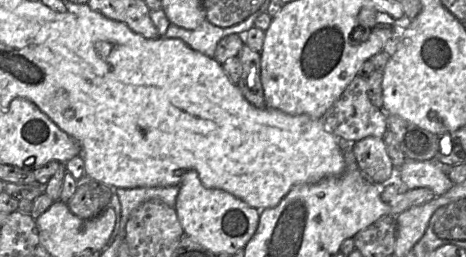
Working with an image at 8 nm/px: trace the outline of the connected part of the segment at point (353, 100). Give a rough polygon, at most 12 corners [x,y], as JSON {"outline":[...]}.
{"outline":[[358,76],[321,120],[345,144],[383,138],[386,112]]}

